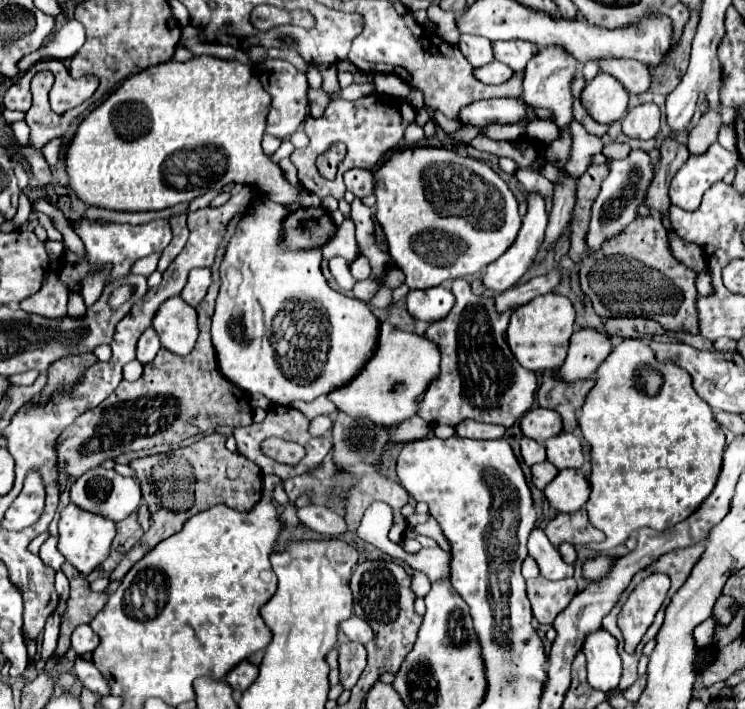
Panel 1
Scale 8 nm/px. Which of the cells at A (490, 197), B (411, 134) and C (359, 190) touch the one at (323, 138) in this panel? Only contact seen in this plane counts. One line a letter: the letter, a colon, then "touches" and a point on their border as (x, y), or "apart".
A: touches (387, 156)
B: touches (404, 133)
C: touches (350, 169)

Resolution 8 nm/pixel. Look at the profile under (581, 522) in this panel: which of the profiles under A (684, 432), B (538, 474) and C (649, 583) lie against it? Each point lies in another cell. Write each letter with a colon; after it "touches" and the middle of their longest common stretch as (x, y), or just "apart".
A: touches (594, 525)
B: apart
C: apart

